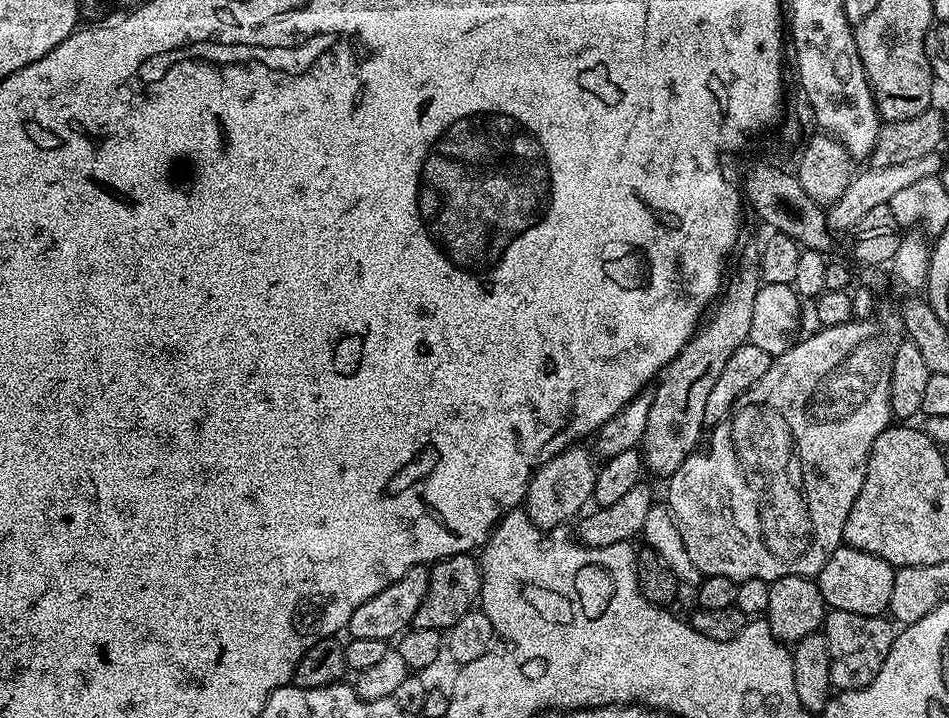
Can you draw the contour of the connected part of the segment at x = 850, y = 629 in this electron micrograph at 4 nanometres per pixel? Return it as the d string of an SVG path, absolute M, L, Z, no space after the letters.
M832 610L825 615L822 631L830 650L833 689L841 692L858 690L870 686L870 682L878 678L878 670L882 670L882 662L886 662L886 654L890 654L894 639L894 624L891 619Z

